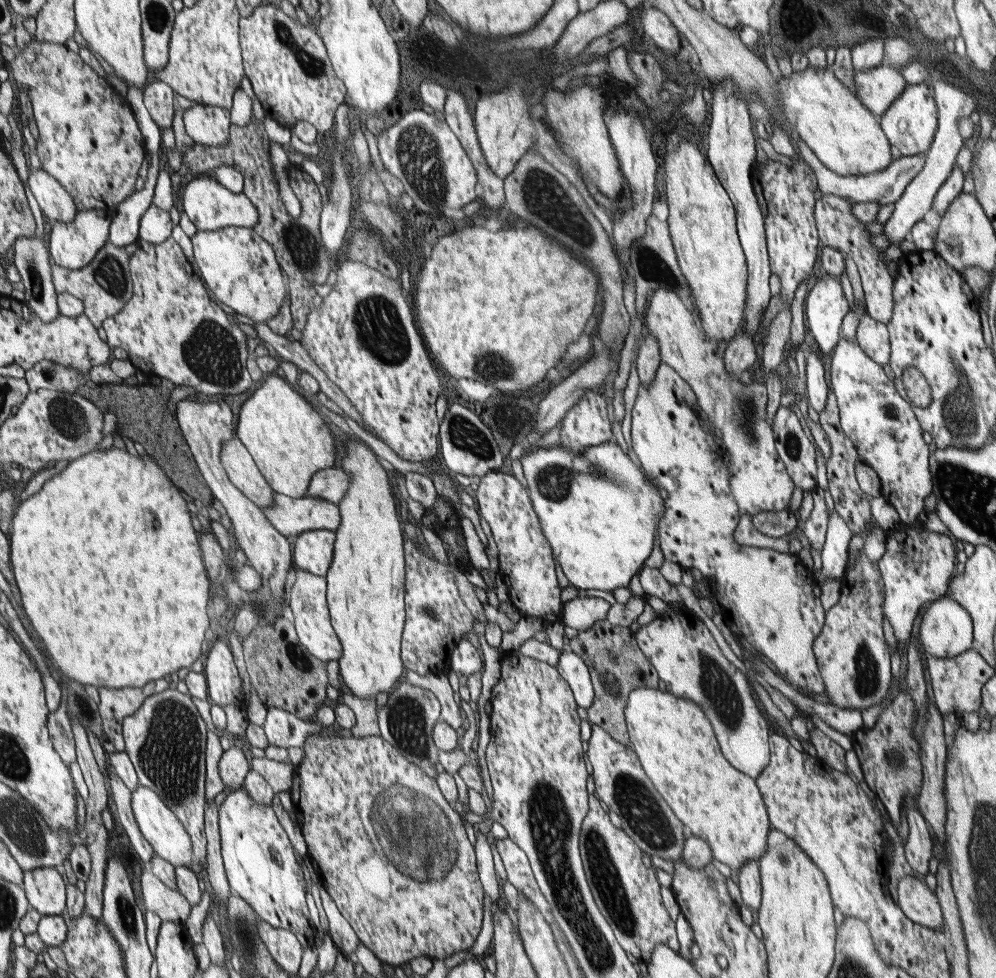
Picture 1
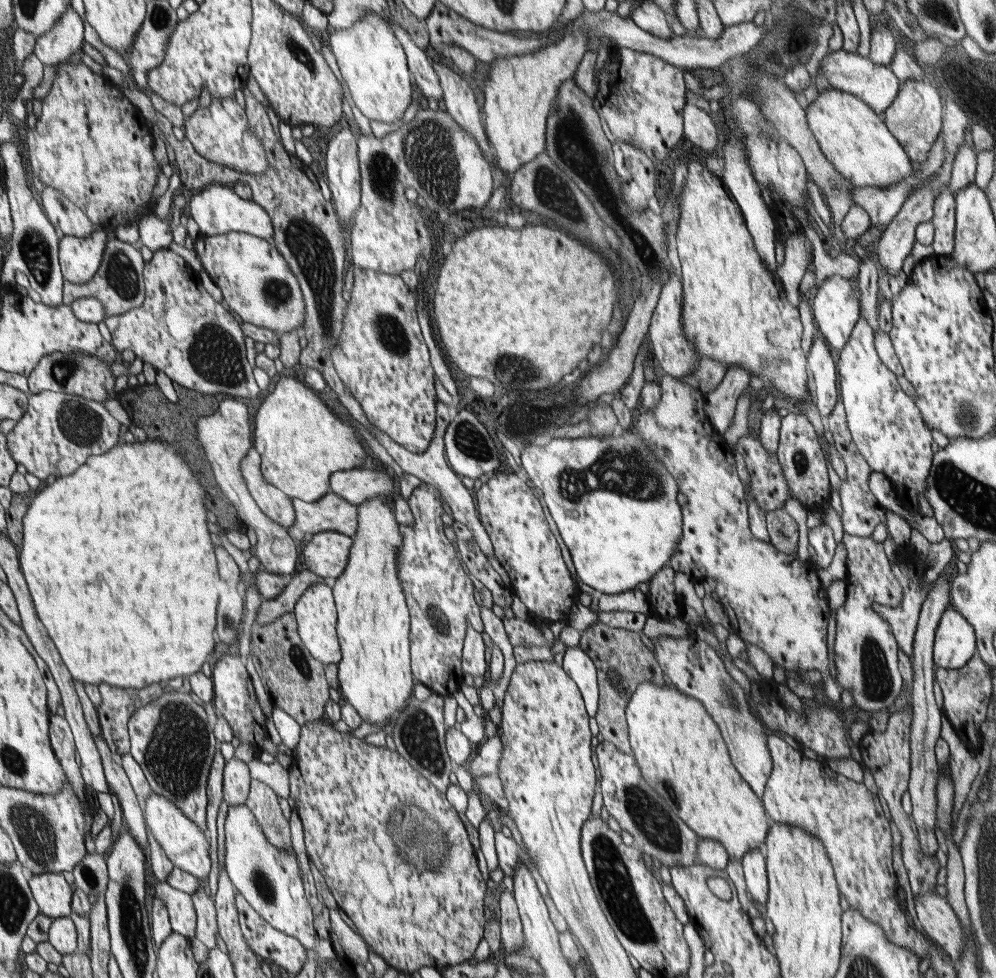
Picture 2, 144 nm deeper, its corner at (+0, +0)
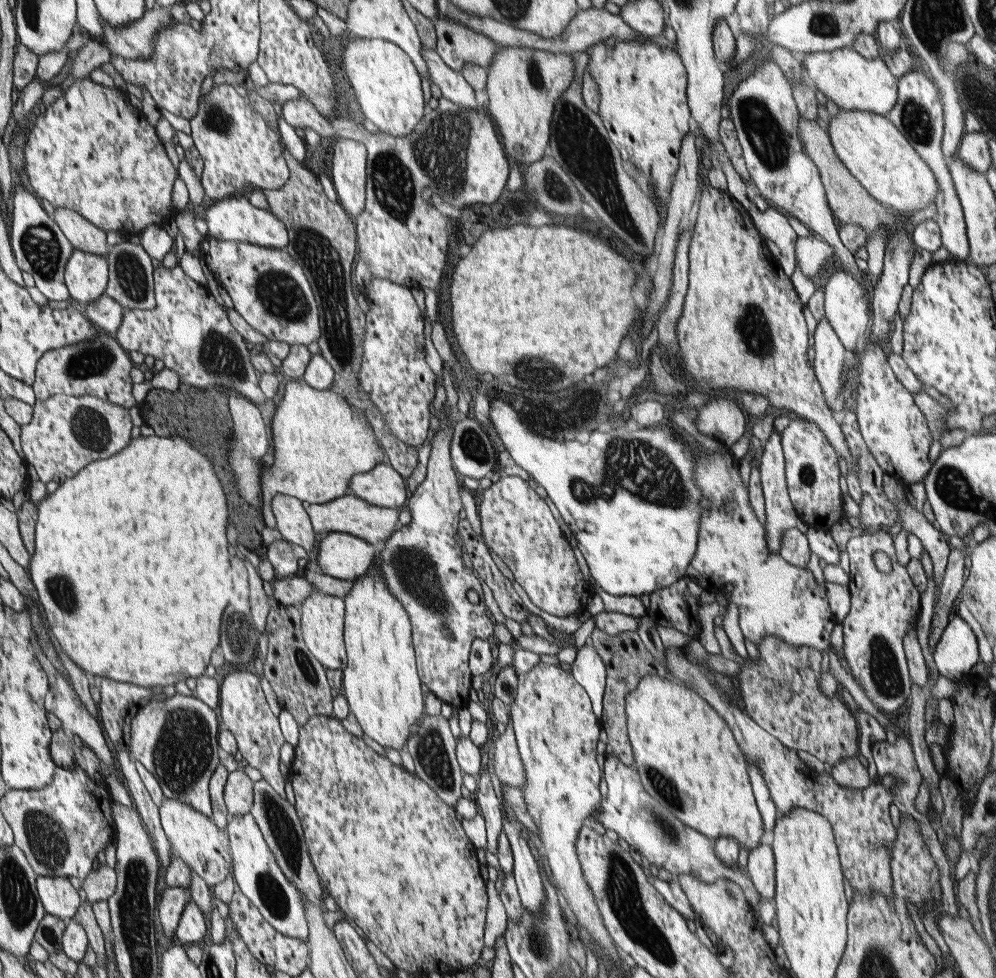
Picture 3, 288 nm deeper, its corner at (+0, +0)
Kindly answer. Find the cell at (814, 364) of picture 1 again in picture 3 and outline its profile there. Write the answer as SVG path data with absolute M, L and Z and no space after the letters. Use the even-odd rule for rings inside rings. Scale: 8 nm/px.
M819 320L819 324L815 326L813 350L815 350L813 372L821 386L825 406L831 414L843 412L843 400L839 398L839 390L841 390L841 376L843 376L841 368L843 368L845 348L835 338L833 330L827 326L825 320Z

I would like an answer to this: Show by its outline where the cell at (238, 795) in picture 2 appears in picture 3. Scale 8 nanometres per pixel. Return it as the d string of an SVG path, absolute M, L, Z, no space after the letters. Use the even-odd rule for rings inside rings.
M237 768L227 774L223 802L229 816L249 814L249 808L253 804L253 782L243 774L243 768Z

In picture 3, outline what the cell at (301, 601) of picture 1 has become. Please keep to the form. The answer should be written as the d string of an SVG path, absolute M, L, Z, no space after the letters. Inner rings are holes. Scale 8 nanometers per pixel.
M309 594L303 602L297 604L301 610L301 638L315 660L325 670L343 670L347 666L347 650L343 642L343 622L345 622L345 604L339 596L329 594Z

